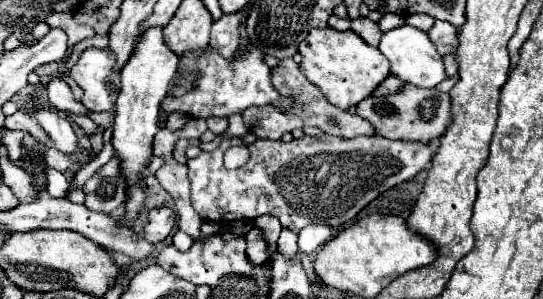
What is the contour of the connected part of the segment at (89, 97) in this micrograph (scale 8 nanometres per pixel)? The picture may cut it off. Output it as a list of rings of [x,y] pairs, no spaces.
[[[87,48],[81,52],[77,64],[71,68],[69,76],[81,86],[83,98],[81,102],[91,112],[107,112],[115,110],[117,90],[111,88],[109,76],[117,74],[115,54],[111,48]]]

